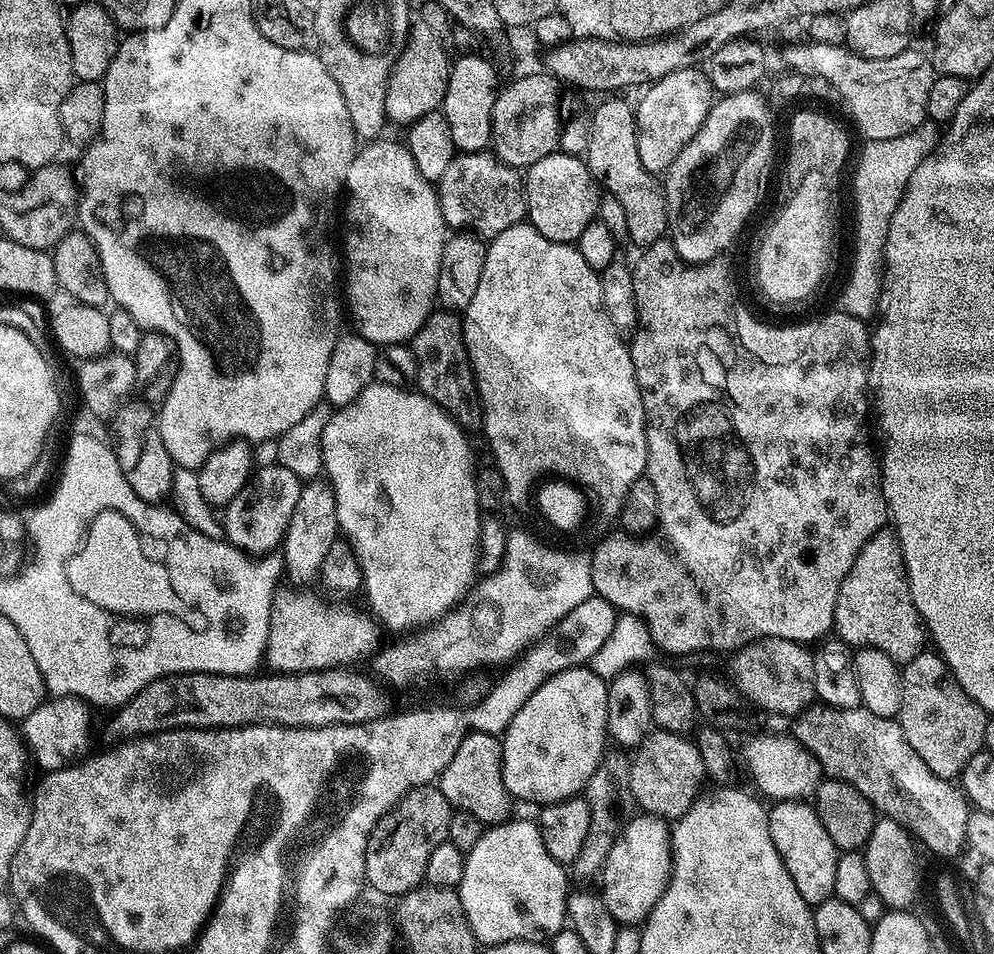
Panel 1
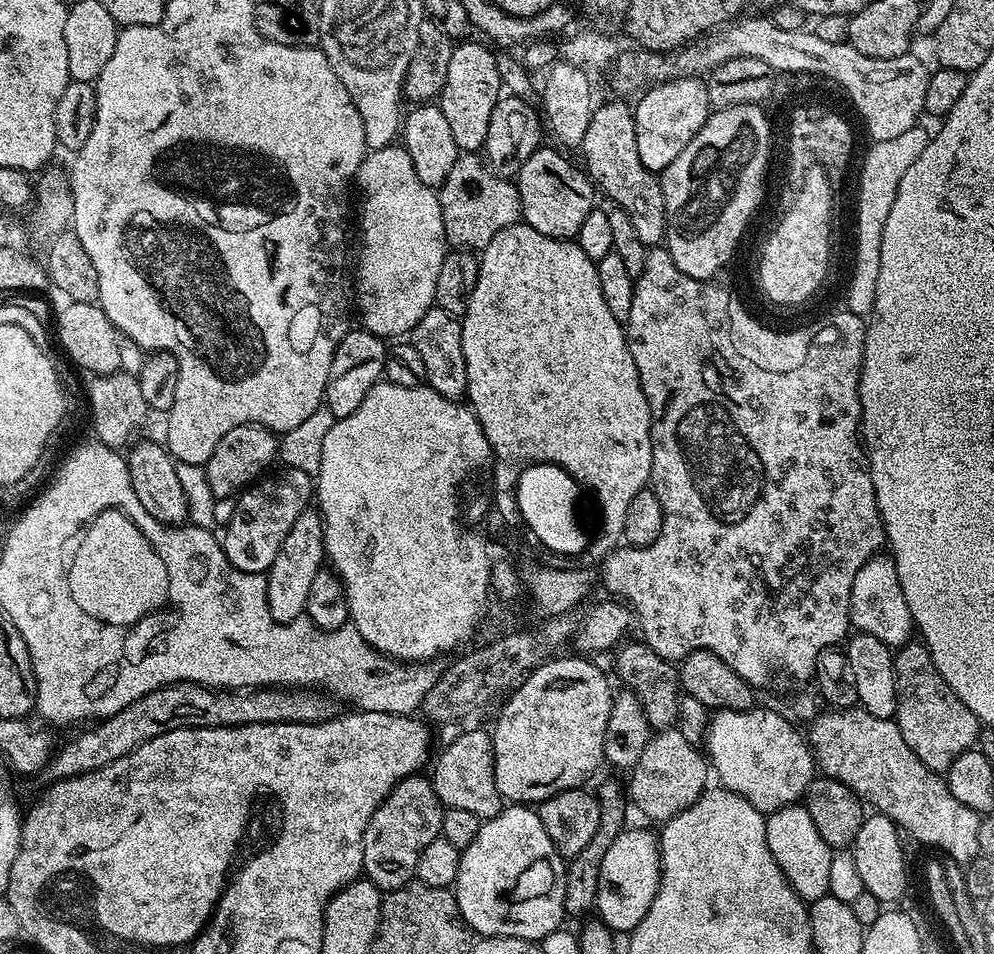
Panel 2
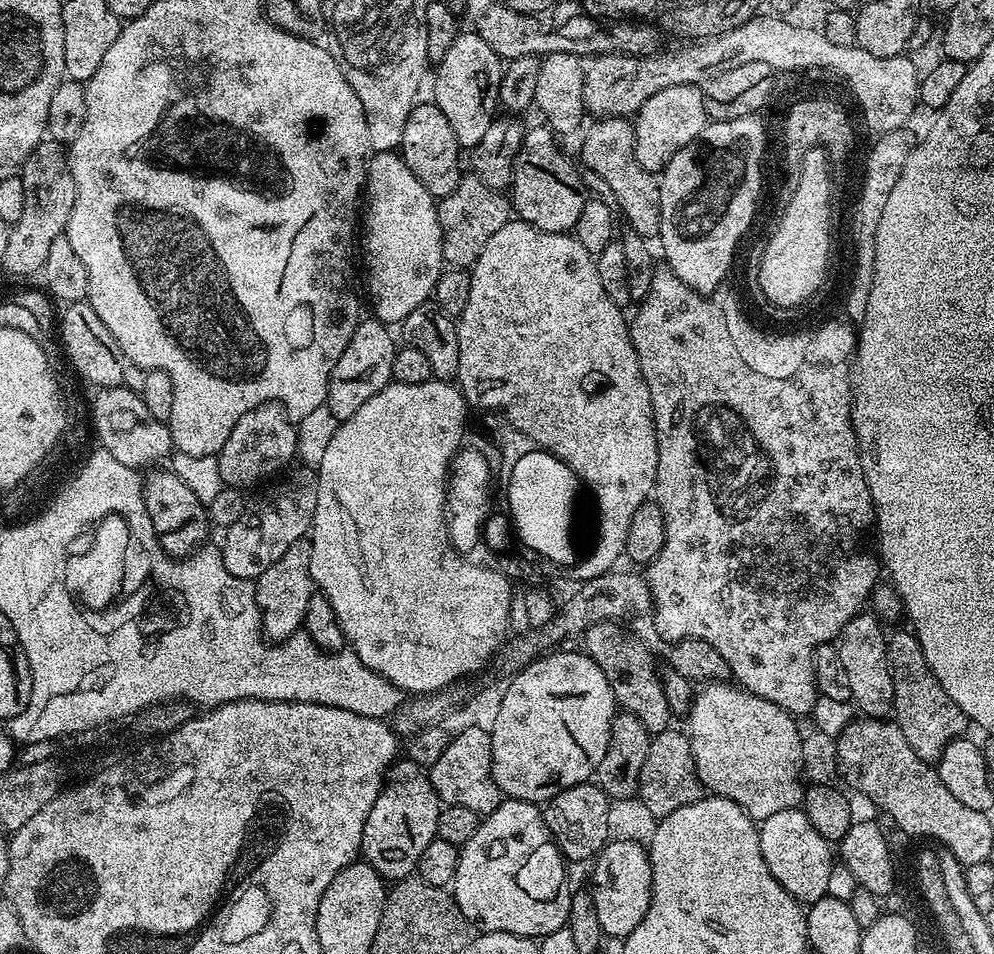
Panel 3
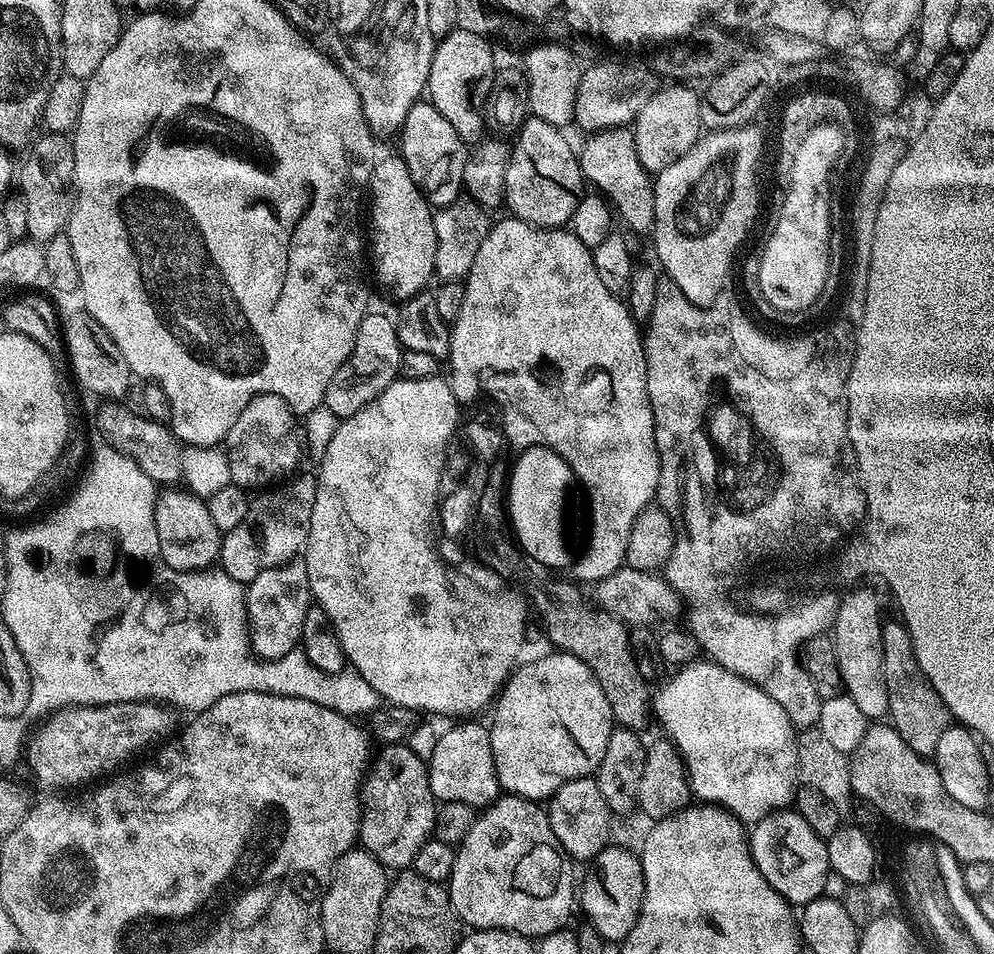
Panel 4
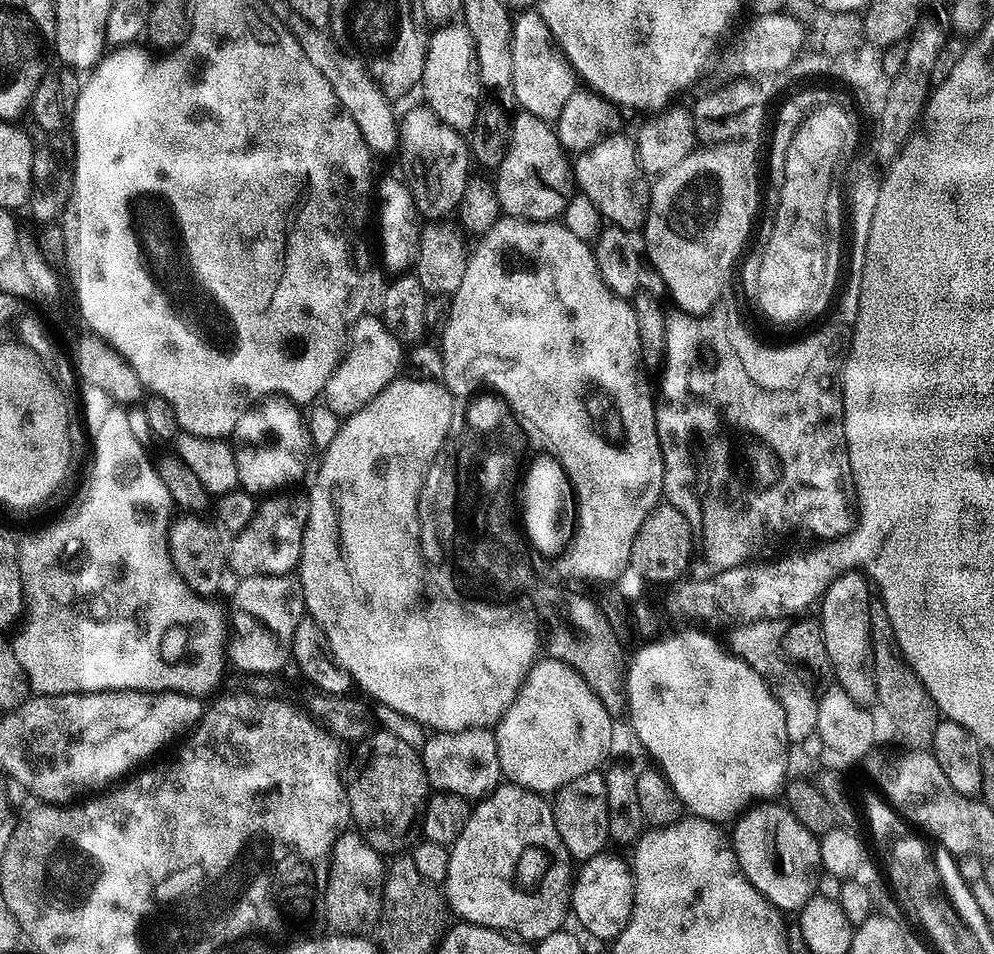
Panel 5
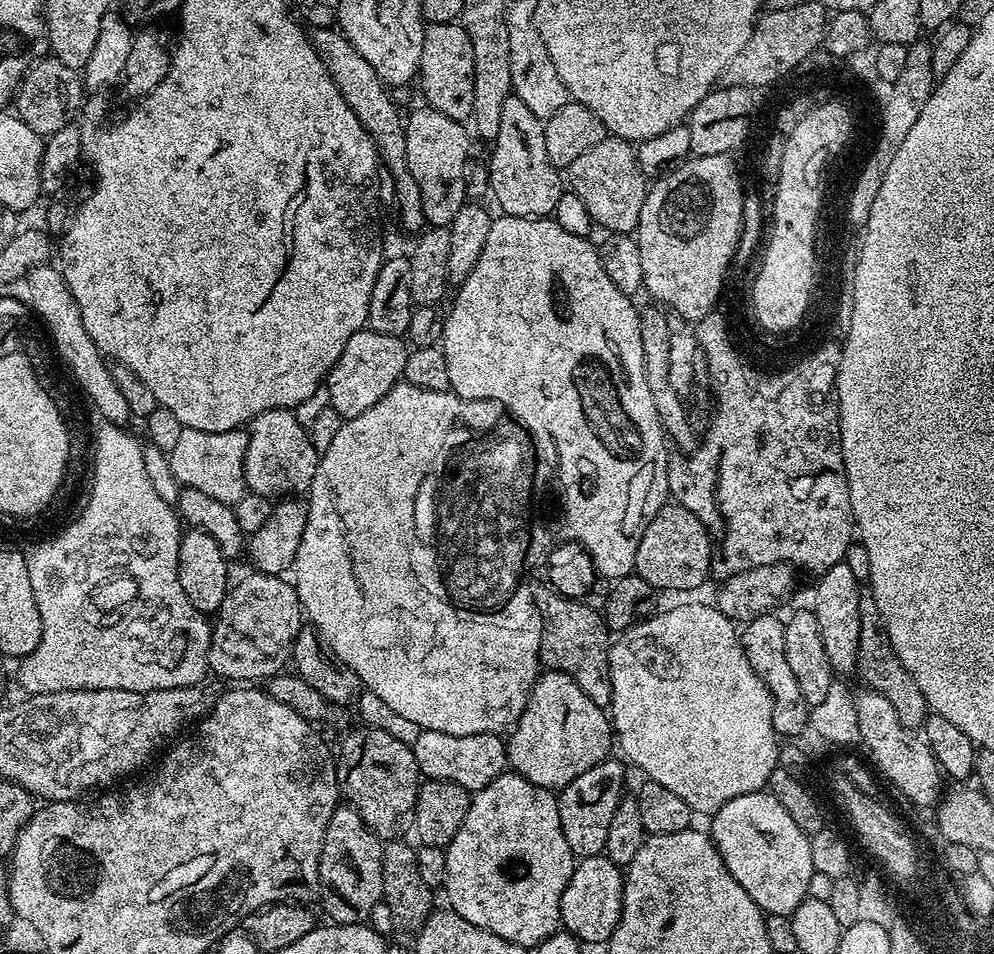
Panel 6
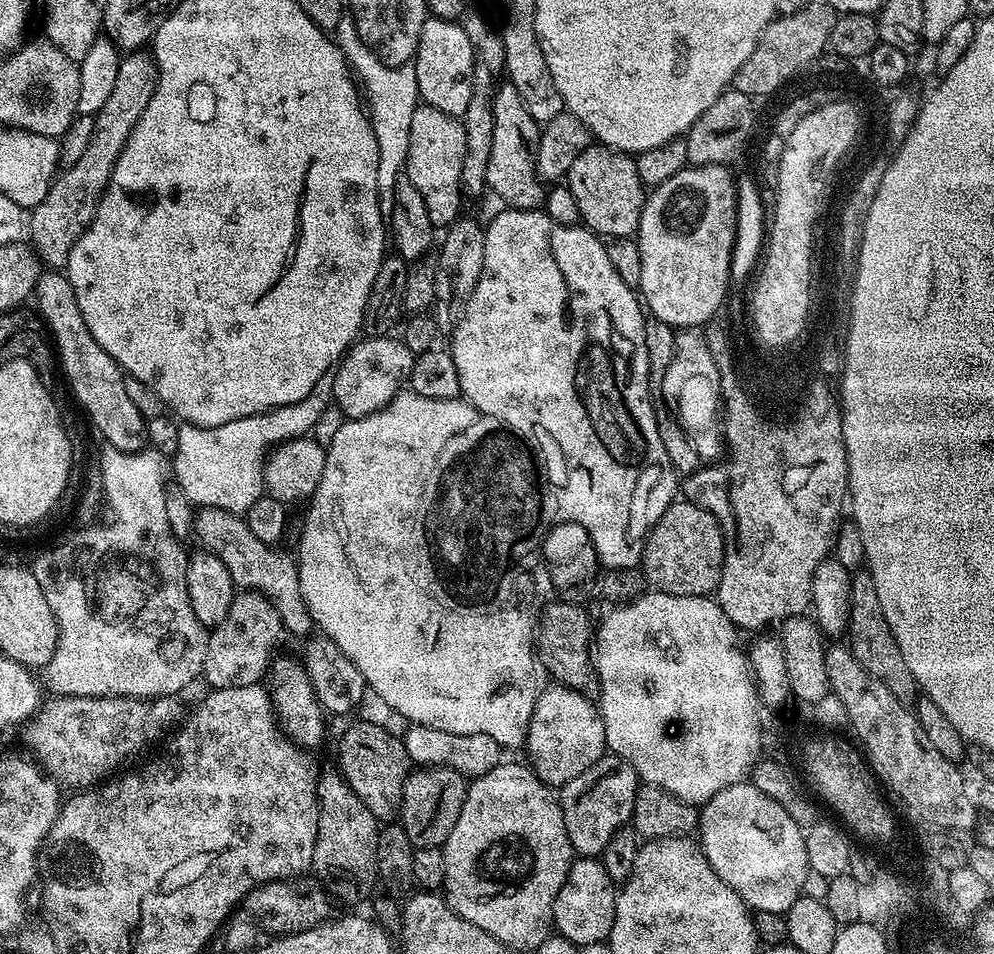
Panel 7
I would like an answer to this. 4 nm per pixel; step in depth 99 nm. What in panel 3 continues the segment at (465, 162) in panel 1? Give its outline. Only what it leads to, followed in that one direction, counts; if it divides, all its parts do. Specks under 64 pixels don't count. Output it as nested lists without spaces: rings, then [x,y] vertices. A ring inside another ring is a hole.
[[[475,174],[462,176],[439,201],[438,222],[442,226],[442,254],[445,265],[468,270],[478,254],[482,254],[482,246],[486,246],[491,236],[513,219],[514,209],[511,199],[503,191],[486,186]]]

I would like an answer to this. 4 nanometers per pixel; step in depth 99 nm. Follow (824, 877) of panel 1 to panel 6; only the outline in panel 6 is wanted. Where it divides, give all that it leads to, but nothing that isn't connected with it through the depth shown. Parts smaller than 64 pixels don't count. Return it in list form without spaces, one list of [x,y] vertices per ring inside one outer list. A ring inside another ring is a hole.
[[[761,790],[742,794],[730,802],[726,802],[711,817],[712,828],[710,835],[712,841],[716,843],[716,849],[724,859],[726,870],[750,894],[750,898],[760,907],[761,912],[776,916],[791,917],[792,912],[808,896],[810,878],[814,871],[812,866],[812,842],[810,837],[802,830],[798,830],[798,825],[794,823],[794,818],[786,814],[786,809],[782,807],[782,802],[774,798],[771,792]]]

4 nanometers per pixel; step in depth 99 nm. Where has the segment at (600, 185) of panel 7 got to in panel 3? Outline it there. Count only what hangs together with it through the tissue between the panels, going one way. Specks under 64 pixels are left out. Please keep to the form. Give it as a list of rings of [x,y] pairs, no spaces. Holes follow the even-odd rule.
[[[606,116],[592,123],[596,124],[587,125],[588,133],[580,148],[580,156],[585,164],[583,167],[588,167],[608,187],[607,195],[614,201],[619,215],[628,219],[627,227],[645,238],[659,237],[660,186],[657,177],[647,172],[642,162],[638,162],[633,121],[623,116]]]

